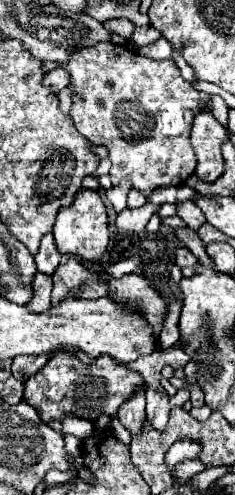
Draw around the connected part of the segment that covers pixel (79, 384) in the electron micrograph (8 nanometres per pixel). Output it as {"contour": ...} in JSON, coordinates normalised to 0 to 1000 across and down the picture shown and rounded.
{"contour":[[[238,711],[179,747],[102,772],[102,808],[179,832],[179,848],[255,848],[272,836],[323,836],[366,848],[409,848],[451,836],[502,832],[511,816],[536,812],[570,788],[613,780],[587,752],[545,747],[477,723],[426,719],[391,735],[349,735],[306,711]]]}

